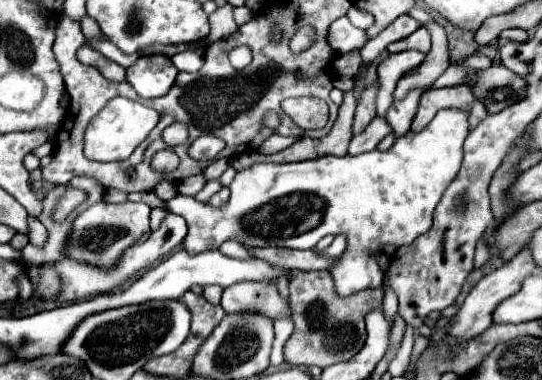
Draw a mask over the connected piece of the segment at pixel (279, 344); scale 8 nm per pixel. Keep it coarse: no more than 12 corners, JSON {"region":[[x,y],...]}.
{"region":[[292,318],[274,322],[275,342],[271,357],[283,354],[283,347],[294,330]]}

